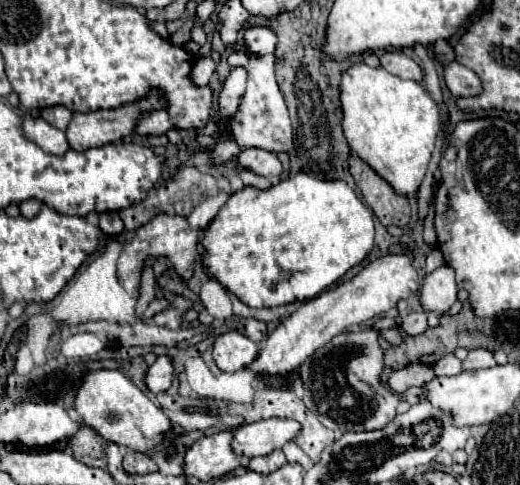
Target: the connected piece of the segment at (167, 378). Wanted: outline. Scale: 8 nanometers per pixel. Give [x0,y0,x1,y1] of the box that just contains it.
[146,356,174,394]

